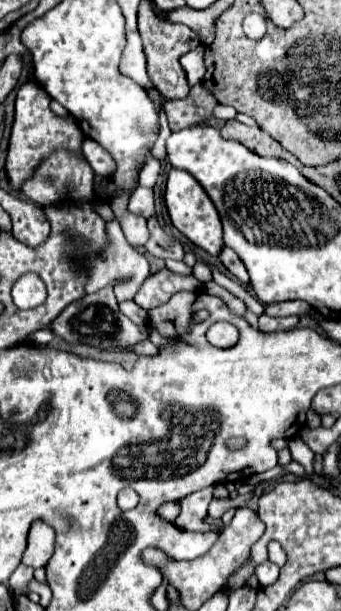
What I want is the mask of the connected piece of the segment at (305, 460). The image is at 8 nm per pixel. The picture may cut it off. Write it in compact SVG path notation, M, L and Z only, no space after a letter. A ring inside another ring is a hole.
M300 438L290 439L288 447L292 460L301 464L308 475L312 475L314 472L313 461L315 456L312 450Z

